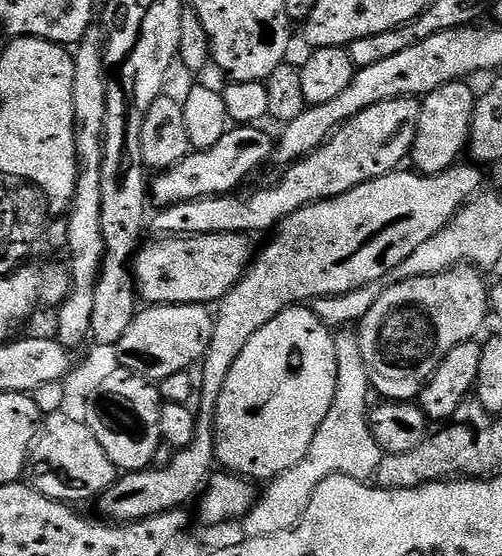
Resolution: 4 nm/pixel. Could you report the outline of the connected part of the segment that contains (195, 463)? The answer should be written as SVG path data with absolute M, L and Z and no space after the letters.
M456 163L445 173L432 173L430 175L418 171L410 171L411 173L403 173L404 171L386 173L377 179L366 181L357 187L353 187L353 191L345 191L345 195L337 195L328 201L318 201L312 205L307 205L301 211L297 211L293 215L286 217L283 221L280 221L274 232L270 234L270 237L272 236L271 242L269 242L260 253L258 250L258 252L254 254L251 264L248 265L247 269L243 272L243 278L217 302L217 308L213 313L215 319L213 339L209 339L207 354L203 357L201 362L203 374L198 374L197 377L197 389L201 397L203 393L203 402L197 405L197 431L193 435L193 443L189 443L189 447L178 450L178 452L174 454L172 462L169 463L167 467L161 467L160 469L142 469L136 473L123 473L122 475L116 476L115 482L113 482L97 499L97 506L99 505L100 511L104 513L100 514L111 523L130 523L133 521L144 521L145 519L156 517L162 513L168 513L174 509L182 509L190 506L190 501L193 500L192 502L194 502L196 498L202 494L207 482L210 481L213 476L213 470L216 468L215 408L217 407L217 399L221 395L221 387L225 387L225 379L229 379L229 371L233 371L233 363L237 363L237 355L241 355L241 351L245 351L245 346L248 345L249 339L253 339L253 335L257 335L257 331L261 331L261 327L265 327L265 323L277 319L277 315L281 315L281 311L294 309L302 306L304 303L314 303L321 297L344 297L349 291L357 291L361 287L372 285L375 281L380 281L382 277L389 275L389 271L393 271L393 267L405 263L405 259L409 259L409 255L413 255L413 251L417 251L417 247L421 247L421 243L426 243L427 240L433 239L433 235L437 235L437 231L441 231L441 227L448 225L450 221L454 219L455 214L484 188L485 177L483 181L482 175L478 173L480 170L476 168L474 164L463 164L464 163Z

